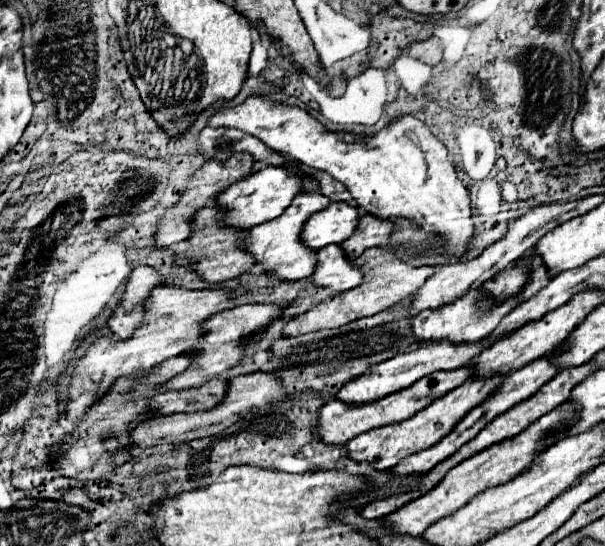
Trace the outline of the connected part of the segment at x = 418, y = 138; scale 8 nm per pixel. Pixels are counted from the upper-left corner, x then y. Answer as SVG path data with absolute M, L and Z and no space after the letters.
M250 94L242 104L220 108L208 118L210 128L238 128L260 138L274 152L284 152L294 160L328 172L340 180L352 198L372 216L412 218L426 232L446 234L450 252L464 254L472 238L470 196L448 160L446 146L412 114L392 118L378 134L358 136L352 132L328 132L304 108L274 102L270 96Z

